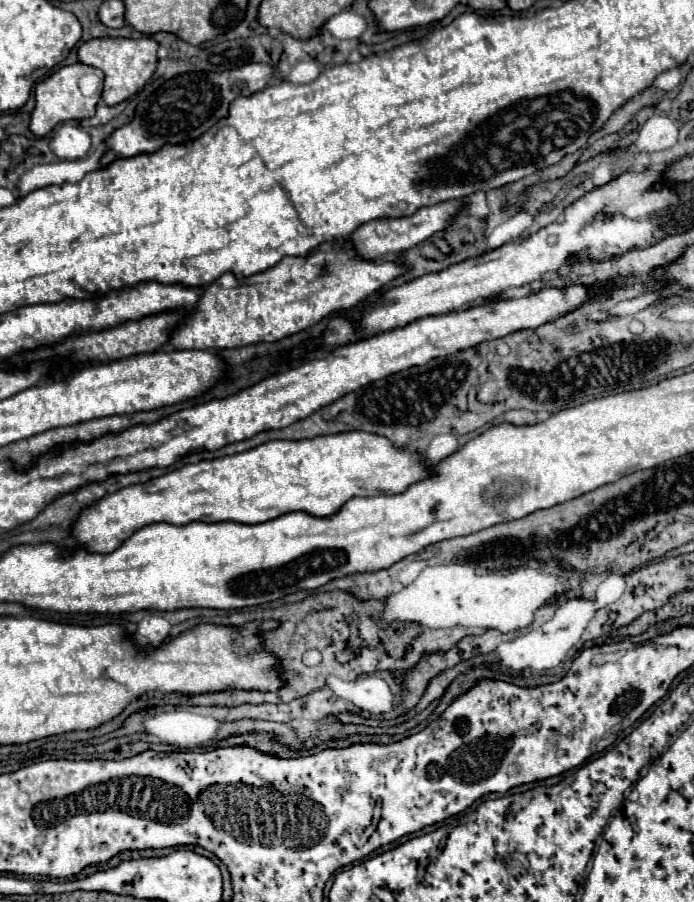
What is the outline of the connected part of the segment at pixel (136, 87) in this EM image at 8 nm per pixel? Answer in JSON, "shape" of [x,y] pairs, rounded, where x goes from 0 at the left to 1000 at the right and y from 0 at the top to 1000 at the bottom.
{"shape":[[[153,41],[153,43],[135,43],[118,48],[112,52],[112,68],[118,68],[121,72],[133,72],[150,81],[147,110],[153,116],[170,116],[179,110],[199,103],[219,85],[228,70],[225,57],[228,57],[228,48],[219,41],[202,41],[202,43]]]}

